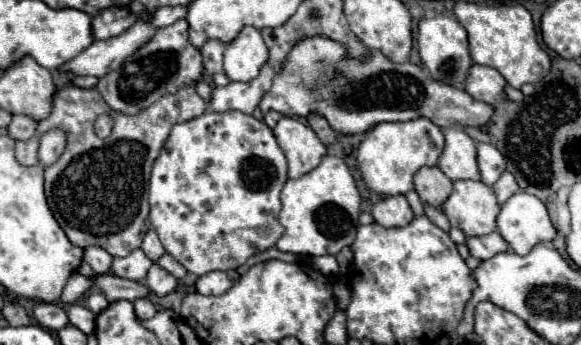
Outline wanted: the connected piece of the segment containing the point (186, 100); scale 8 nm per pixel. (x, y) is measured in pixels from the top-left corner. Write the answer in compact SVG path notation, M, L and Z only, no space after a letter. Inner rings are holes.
M76 86L60 88L60 92L54 96L50 116L44 118L42 122L38 122L36 134L26 142L22 142L22 140L16 142L16 160L18 162L38 160L38 140L40 140L40 136L44 132L52 130L52 128L64 130L66 132L66 150L62 152L58 162L54 162L52 166L48 166L44 170L48 206L52 210L56 222L60 224L60 228L64 230L64 234L68 236L68 240L74 246L80 246L80 248L100 246L100 248L106 248L106 252L110 252L112 256L126 256L134 248L140 248L142 238L148 230L148 212L150 212L148 180L150 180L150 170L152 170L152 164L158 158L164 142L168 140L172 126L178 124L178 122L192 120L192 118L196 118L204 112L206 112L206 102L198 96L198 92L192 86L180 88L176 94L162 96L158 102L154 102L150 108L144 108L136 116L114 112L102 100L102 96L98 96L96 88L92 88L92 90L82 90L82 88L76 88ZM100 114L110 114L112 120L114 120L114 126L112 126L112 132L110 132L108 138L98 138L96 132L94 132L94 120Z

